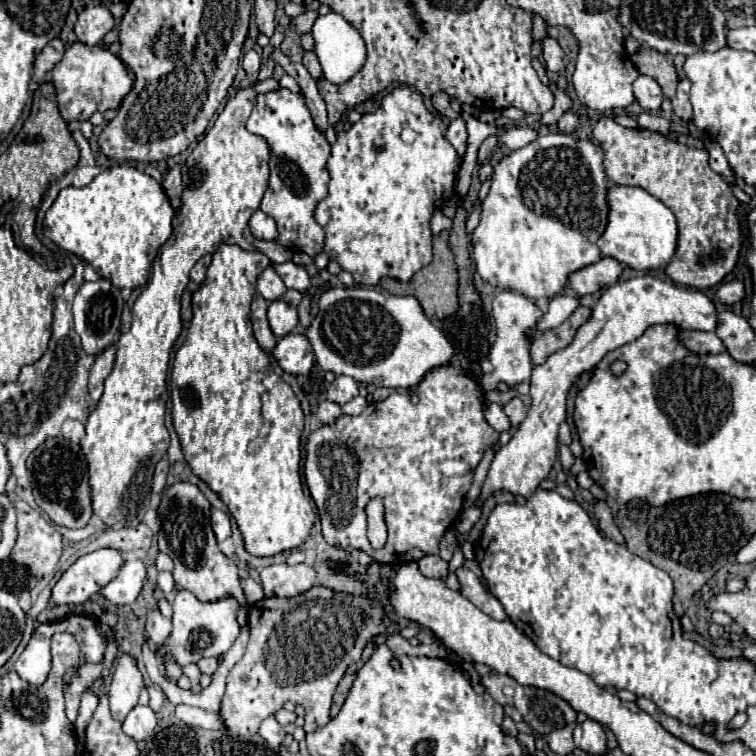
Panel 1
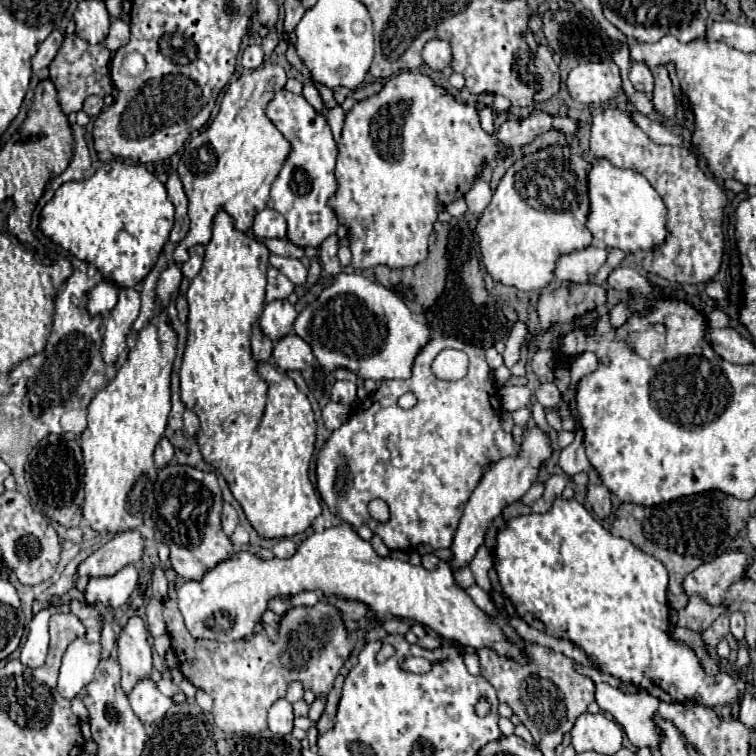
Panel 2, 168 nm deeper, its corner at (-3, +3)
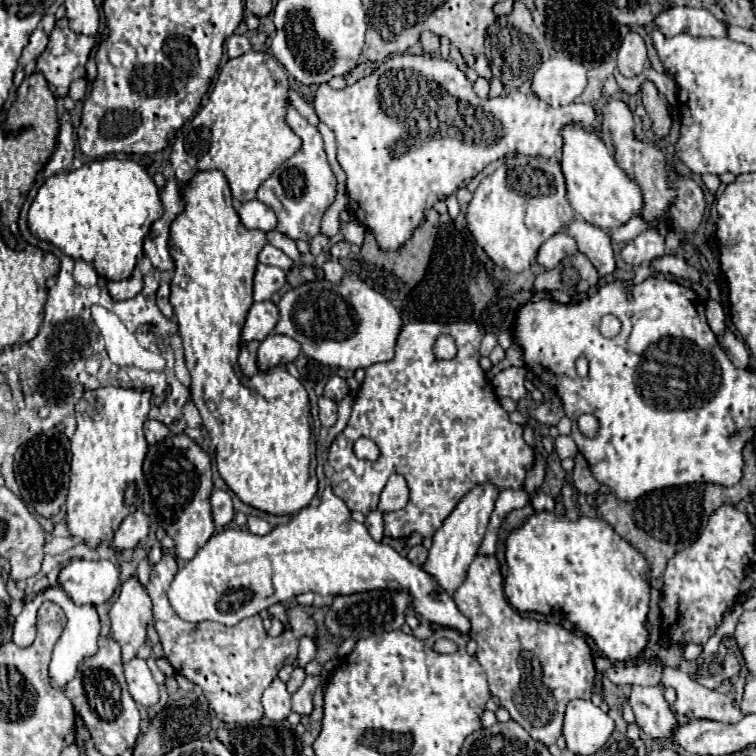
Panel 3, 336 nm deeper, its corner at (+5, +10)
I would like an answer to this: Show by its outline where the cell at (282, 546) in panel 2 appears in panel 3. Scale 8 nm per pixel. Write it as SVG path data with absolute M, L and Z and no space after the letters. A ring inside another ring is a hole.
M250 516L248 518L248 528L250 528L252 534L258 534L258 536L266 536L266 534L272 532L272 526L266 520L256 518L256 516Z

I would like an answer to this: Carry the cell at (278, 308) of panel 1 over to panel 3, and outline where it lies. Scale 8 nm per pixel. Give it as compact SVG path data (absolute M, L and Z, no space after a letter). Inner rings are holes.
M270 300L254 302L248 312L244 330L242 330L242 340L244 342L248 342L248 340L262 342L274 330L278 318L280 318L280 312L274 302L270 302Z

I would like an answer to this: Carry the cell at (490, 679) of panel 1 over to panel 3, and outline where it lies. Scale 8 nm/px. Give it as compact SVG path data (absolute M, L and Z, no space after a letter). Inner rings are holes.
M476 556L468 568L466 580L454 592L452 598L458 610L472 622L470 638L478 644L476 660L486 670L492 696L500 700L500 706L504 706L510 712L512 720L516 720L534 740L542 742L544 746L554 744L558 736L562 736L562 720L566 704L574 699L589 700L594 692L596 668L586 640L576 636L574 632L568 632L558 624L522 618L504 596L502 574L496 556Z

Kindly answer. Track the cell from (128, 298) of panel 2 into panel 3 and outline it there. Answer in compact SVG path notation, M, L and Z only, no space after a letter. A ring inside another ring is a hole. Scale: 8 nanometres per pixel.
M136 268L130 278L120 280L120 282L108 282L108 292L110 292L114 302L120 302L120 300L126 300L126 298L134 298L142 290L142 284L144 284L142 274Z

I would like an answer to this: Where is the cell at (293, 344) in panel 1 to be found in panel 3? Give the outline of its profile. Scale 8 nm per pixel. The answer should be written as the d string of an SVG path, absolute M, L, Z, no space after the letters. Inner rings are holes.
M270 334L258 348L258 368L268 370L272 366L286 366L300 354L300 344L284 334Z

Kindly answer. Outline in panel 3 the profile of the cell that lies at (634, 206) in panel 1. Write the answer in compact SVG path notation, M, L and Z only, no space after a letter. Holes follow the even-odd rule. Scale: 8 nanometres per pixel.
M566 126L562 136L564 146L560 166L566 178L568 202L574 212L602 230L624 226L630 218L642 216L644 198L640 186L614 162L610 152L604 148L604 142L594 132L580 126Z

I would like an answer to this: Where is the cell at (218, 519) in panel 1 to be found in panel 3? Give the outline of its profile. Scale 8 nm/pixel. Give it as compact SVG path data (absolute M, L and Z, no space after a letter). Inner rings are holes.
M214 490L210 496L210 502L212 502L212 516L214 516L216 528L218 530L226 528L234 520L234 508L232 508L230 494L224 490Z

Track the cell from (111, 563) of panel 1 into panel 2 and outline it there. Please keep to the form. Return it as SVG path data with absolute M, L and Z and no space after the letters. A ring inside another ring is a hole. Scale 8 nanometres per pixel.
M124 531L120 535L114 535L98 551L94 551L78 567L78 577L114 575L128 563L140 561L142 553L144 553L144 537L138 531Z

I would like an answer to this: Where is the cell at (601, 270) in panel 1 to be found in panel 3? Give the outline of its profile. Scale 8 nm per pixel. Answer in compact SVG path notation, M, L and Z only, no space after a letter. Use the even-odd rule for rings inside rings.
M564 230L564 232L558 232L556 236L552 236L550 240L546 240L536 256L536 262L540 266L544 266L546 270L552 270L556 268L566 256L572 256L576 254L578 248L576 248L576 240Z

